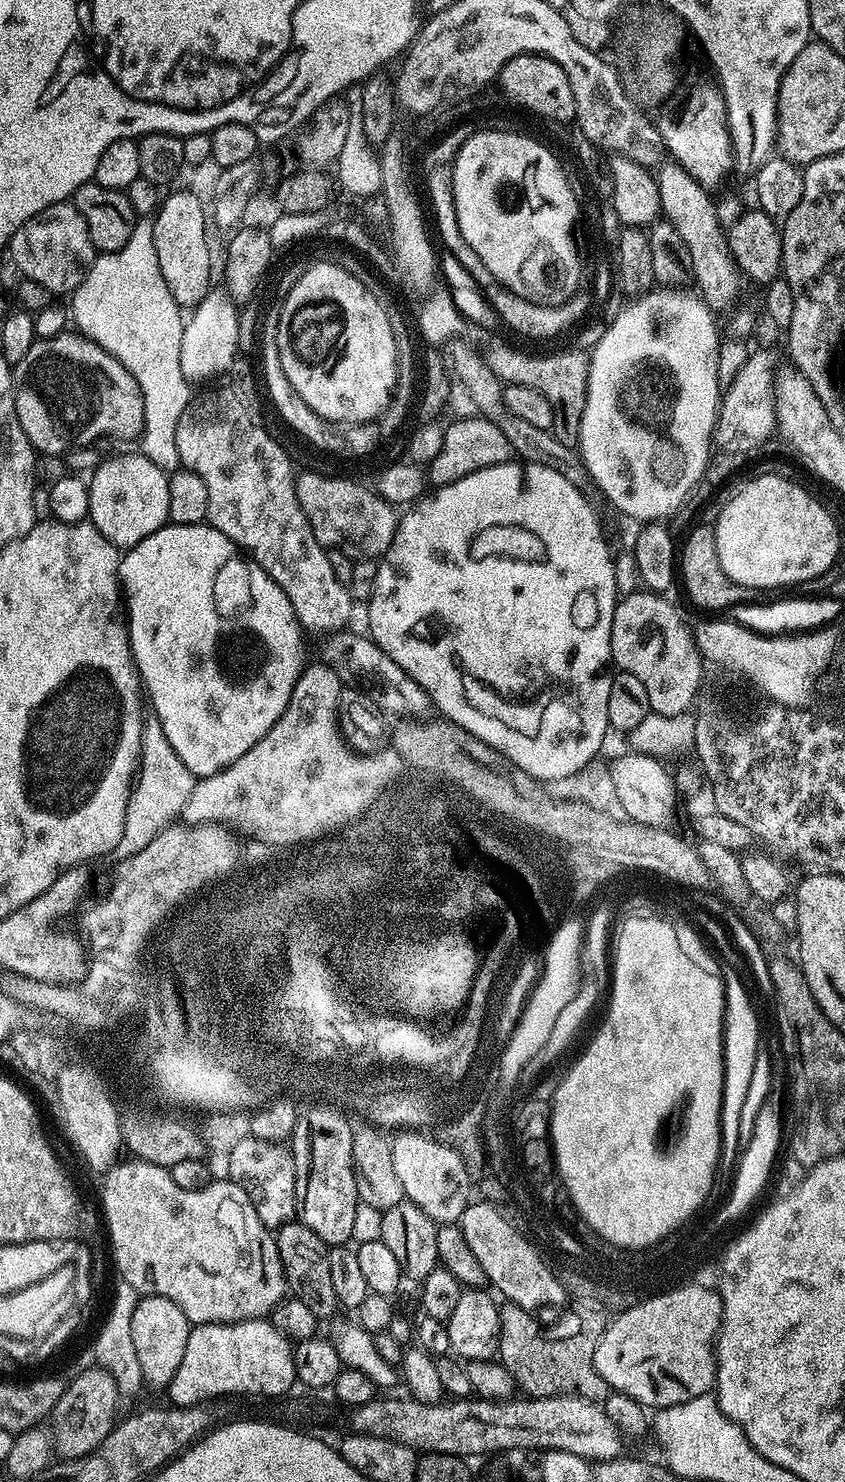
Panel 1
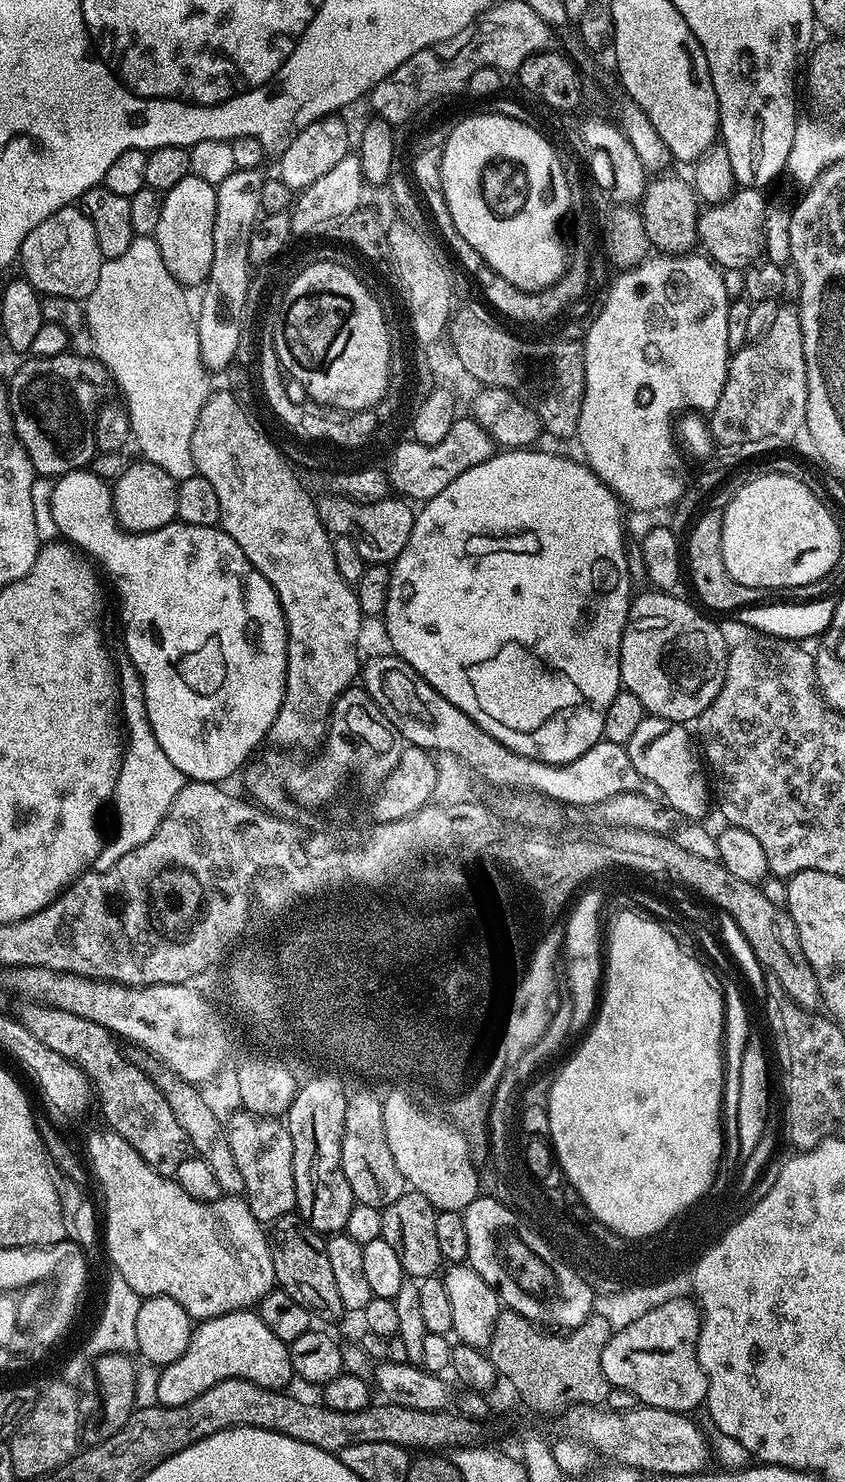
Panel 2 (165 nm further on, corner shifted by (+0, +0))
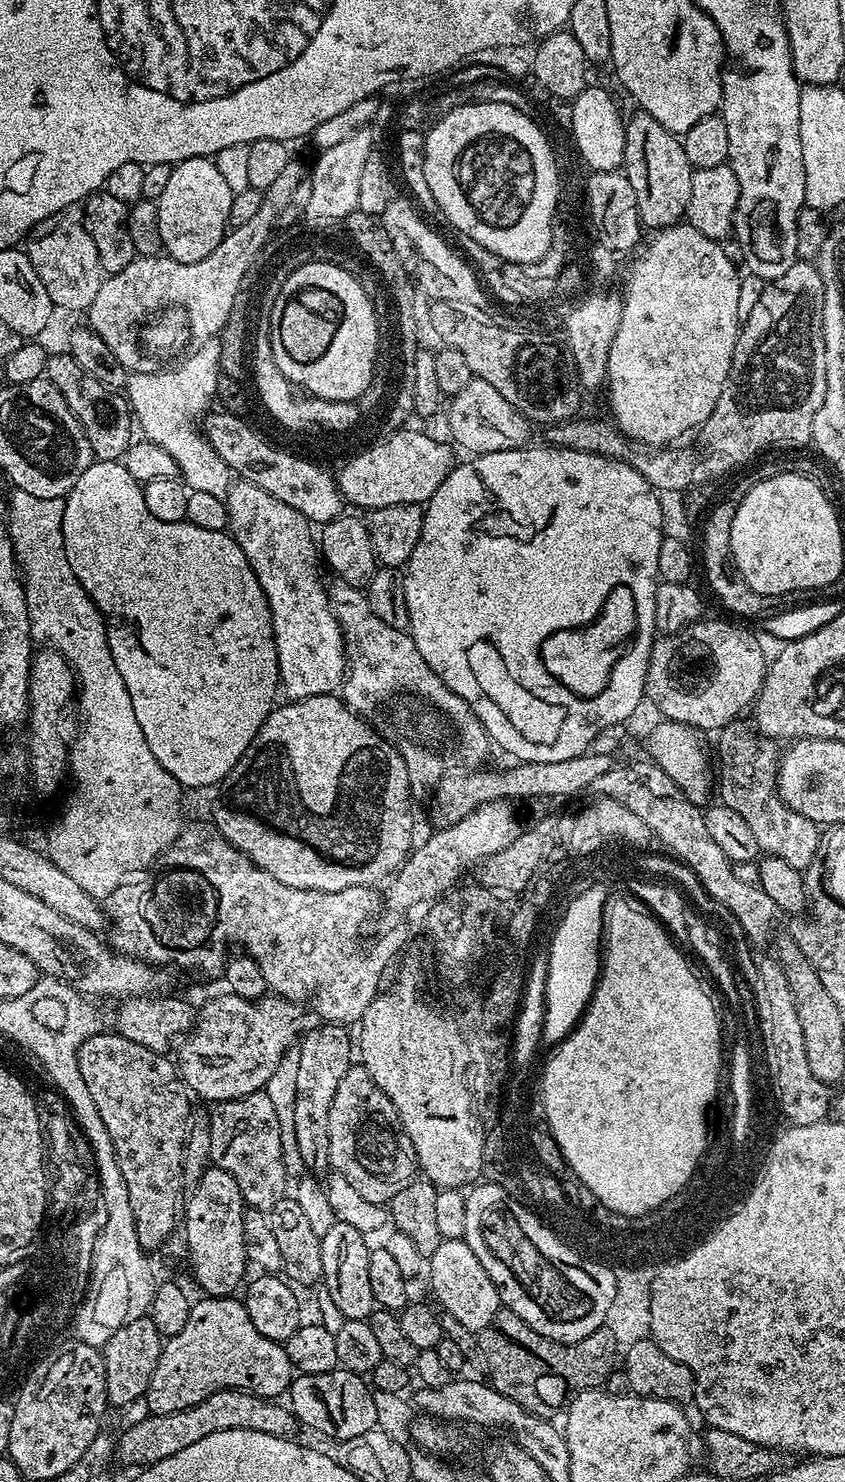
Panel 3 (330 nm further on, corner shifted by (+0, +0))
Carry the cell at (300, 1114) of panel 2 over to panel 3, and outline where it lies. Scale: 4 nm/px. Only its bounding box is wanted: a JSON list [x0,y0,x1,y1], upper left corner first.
[295,1022,354,1168]

